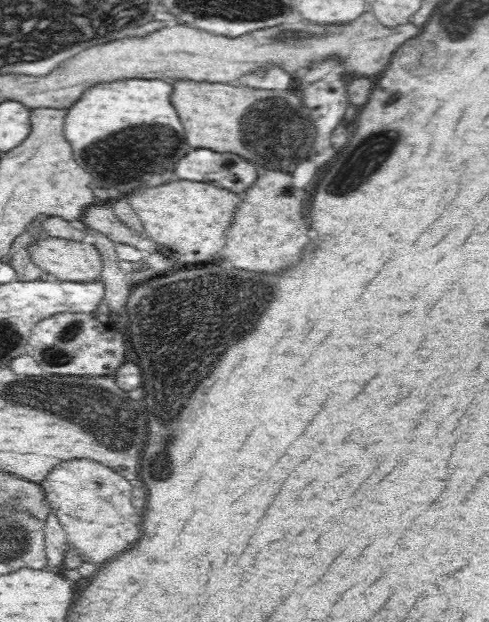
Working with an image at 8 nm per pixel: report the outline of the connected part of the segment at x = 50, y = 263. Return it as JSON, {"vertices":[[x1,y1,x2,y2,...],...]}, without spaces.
{"vertices":[[45,237,28,248,36,266,60,281,87,283,99,280,104,262,100,251,83,241]]}

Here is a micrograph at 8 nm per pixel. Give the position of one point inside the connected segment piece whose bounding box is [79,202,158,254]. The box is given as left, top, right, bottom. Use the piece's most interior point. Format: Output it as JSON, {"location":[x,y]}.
{"location":[102,219]}

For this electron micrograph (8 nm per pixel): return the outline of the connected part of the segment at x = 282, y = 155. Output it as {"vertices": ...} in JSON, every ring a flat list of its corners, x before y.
{"vertices":[[170,82,173,86,170,101,178,110,188,146,236,154,274,172,292,173,300,162,310,156,317,128,310,116,312,110,305,105,300,92,294,92,294,88,258,90,224,82]]}

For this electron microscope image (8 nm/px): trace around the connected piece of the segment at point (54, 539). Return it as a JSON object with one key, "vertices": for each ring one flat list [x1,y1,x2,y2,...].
{"vertices":[[50,510,47,512,45,519,42,520,42,532,43,532,43,546,47,555,48,566,50,572,56,572,56,568,62,564,62,554,66,548,66,534,58,517]]}

